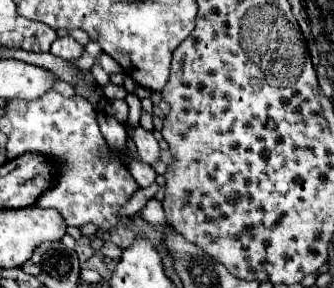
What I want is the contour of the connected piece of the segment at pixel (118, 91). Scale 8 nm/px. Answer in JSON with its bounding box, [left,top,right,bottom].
[102,81,126,99]

